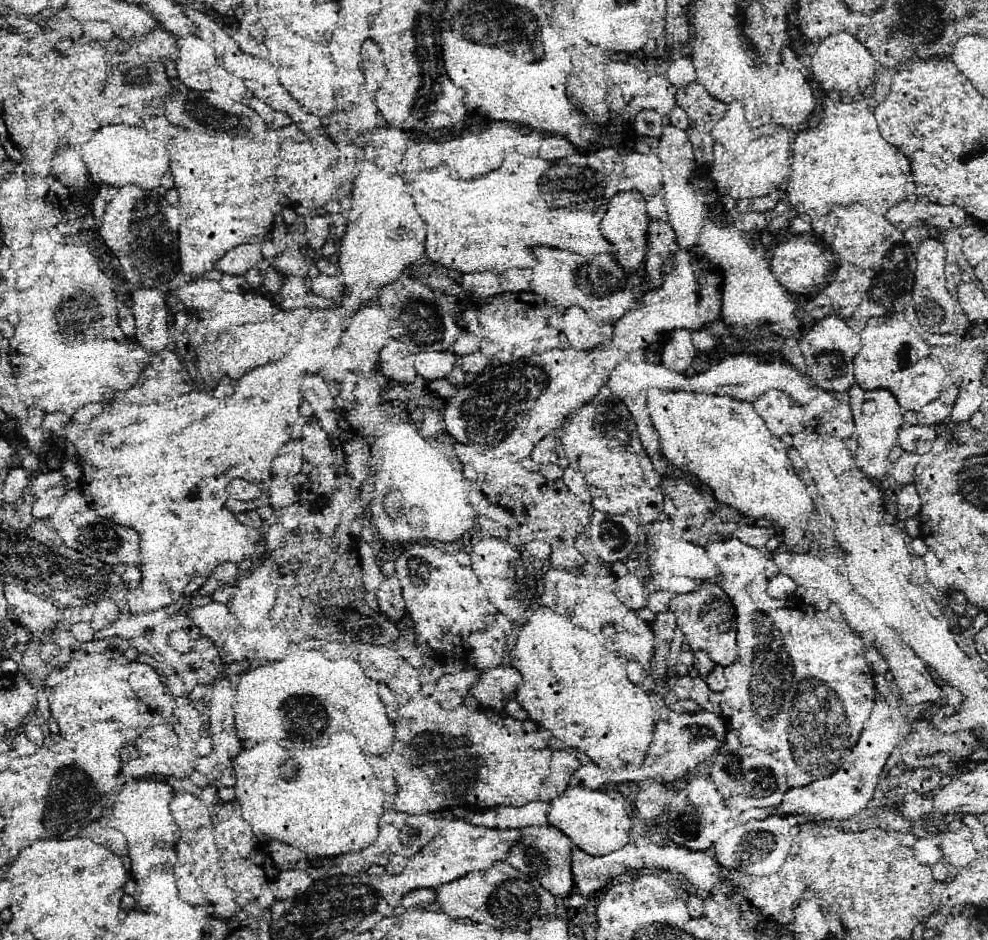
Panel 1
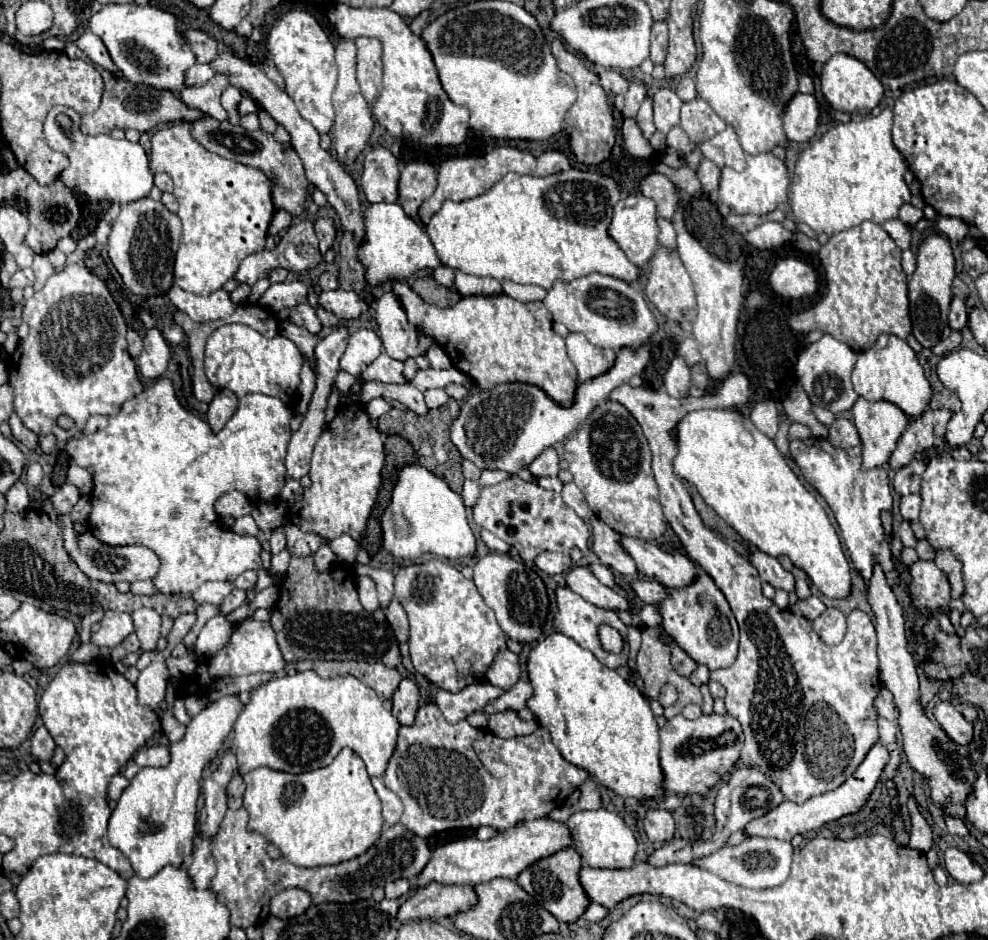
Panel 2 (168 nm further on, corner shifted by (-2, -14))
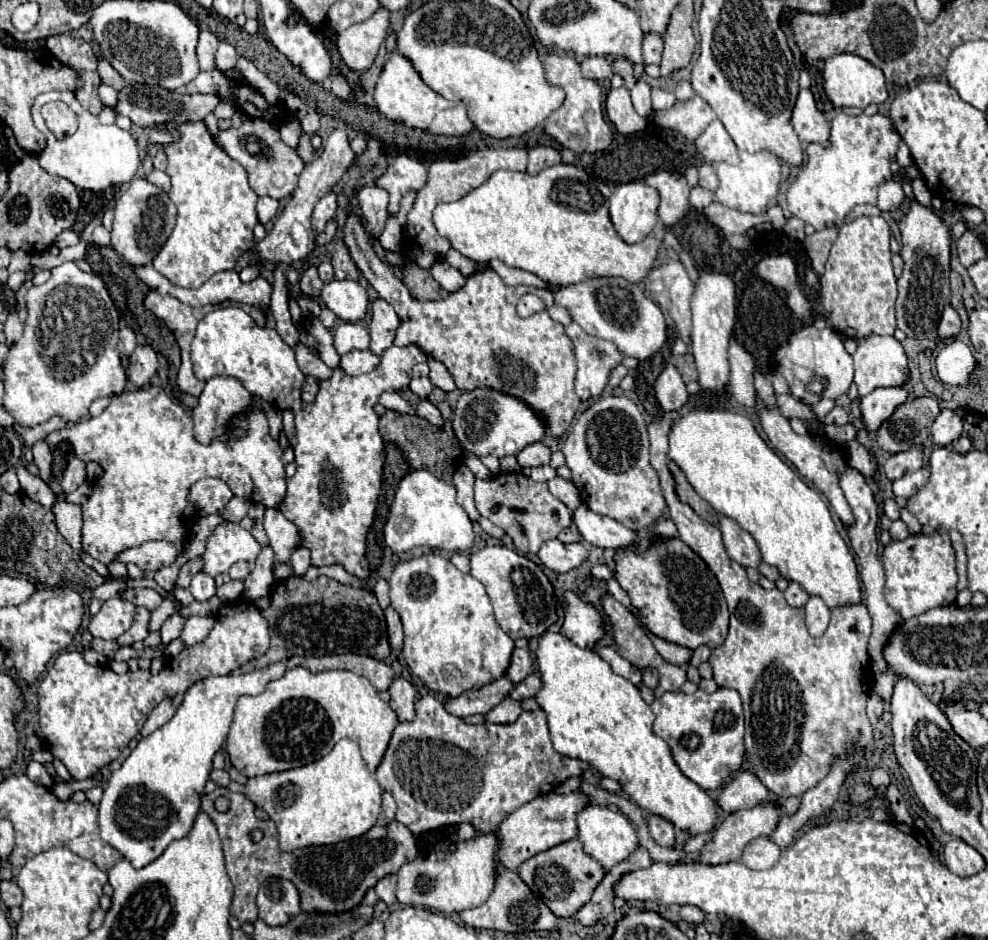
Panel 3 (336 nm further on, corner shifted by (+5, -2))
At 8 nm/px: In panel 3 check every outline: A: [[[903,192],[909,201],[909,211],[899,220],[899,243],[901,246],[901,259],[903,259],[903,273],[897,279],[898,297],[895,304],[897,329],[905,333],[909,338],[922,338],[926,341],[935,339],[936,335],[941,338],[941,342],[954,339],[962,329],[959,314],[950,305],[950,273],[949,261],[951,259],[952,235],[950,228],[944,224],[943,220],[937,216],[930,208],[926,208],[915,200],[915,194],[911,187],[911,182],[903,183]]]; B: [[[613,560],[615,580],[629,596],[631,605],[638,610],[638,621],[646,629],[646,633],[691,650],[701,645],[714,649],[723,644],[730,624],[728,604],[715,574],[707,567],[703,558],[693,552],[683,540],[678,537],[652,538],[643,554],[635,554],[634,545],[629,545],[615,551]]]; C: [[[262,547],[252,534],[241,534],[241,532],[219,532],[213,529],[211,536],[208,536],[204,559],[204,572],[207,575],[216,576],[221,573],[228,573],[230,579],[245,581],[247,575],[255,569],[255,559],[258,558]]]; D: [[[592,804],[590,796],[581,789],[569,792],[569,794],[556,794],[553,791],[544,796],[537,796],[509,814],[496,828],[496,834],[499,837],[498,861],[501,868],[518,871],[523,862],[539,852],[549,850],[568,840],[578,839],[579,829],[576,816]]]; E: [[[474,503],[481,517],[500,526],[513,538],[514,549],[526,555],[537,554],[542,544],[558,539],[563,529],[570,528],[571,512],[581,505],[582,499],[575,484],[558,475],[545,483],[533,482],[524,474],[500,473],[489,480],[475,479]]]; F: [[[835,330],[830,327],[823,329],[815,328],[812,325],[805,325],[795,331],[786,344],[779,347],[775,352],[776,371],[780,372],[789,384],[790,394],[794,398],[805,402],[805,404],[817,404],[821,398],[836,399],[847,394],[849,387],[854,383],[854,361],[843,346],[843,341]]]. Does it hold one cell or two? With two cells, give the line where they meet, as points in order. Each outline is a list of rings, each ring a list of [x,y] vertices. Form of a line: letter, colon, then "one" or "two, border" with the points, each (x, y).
A: two, border (949, 305), (940, 315), (936, 326), (937, 334)
B: one
C: two, border (253, 562), (237, 561), (228, 570), (228, 573)
D: one
E: two, border (546, 483), (548, 490), (571, 510)
F: one

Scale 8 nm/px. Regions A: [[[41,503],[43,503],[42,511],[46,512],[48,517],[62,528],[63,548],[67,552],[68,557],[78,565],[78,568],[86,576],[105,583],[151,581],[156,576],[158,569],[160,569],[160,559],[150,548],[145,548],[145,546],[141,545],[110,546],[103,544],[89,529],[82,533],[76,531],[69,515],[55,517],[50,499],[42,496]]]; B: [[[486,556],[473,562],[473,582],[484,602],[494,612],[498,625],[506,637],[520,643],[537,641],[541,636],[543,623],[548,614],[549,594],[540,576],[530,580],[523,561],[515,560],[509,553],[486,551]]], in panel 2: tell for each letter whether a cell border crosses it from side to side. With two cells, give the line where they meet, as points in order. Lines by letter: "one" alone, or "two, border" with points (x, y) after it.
A: one
B: one

